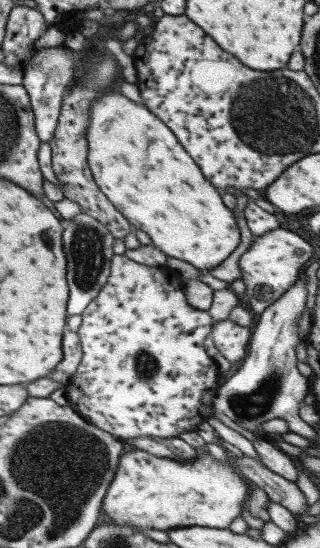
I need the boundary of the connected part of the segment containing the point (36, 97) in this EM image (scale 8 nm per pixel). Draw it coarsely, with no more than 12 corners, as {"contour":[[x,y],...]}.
{"contour":[[39,49],[23,68],[34,129],[52,139],[72,54]]}

